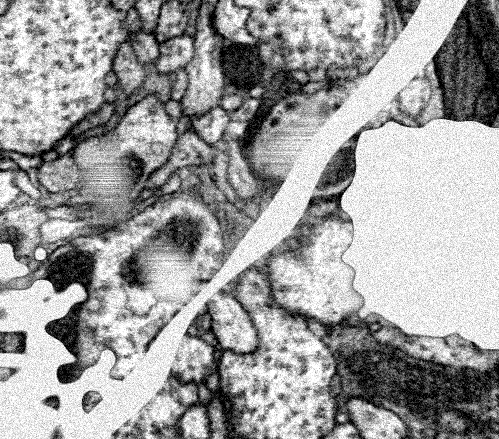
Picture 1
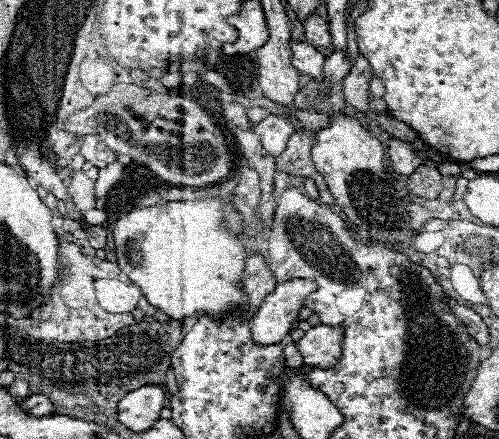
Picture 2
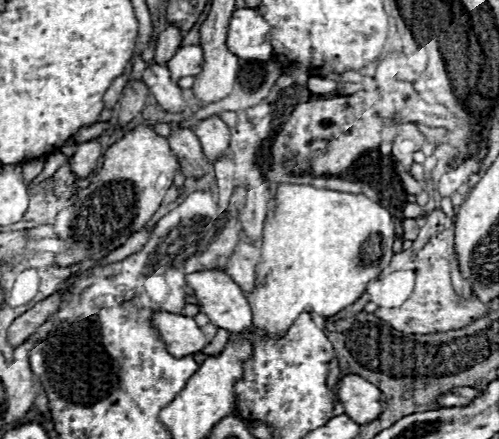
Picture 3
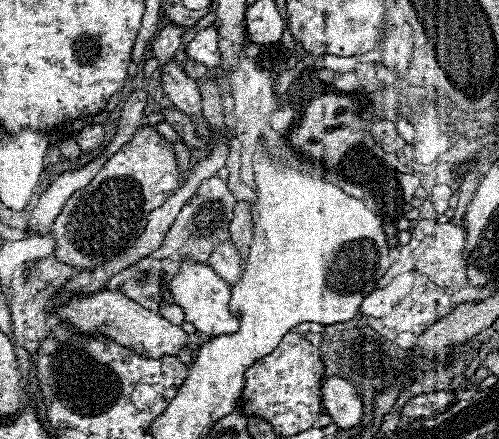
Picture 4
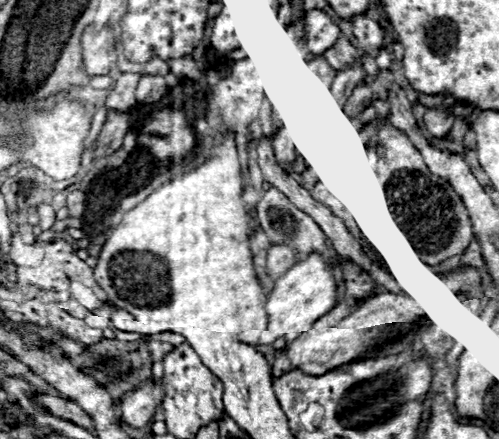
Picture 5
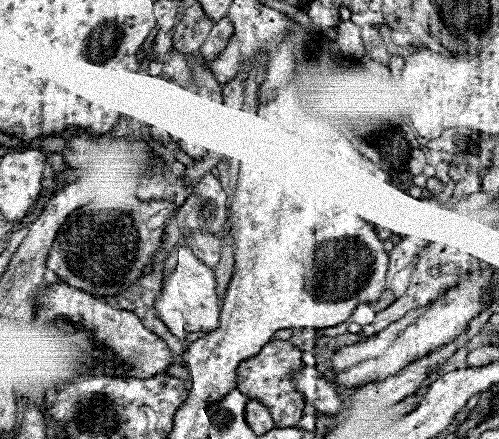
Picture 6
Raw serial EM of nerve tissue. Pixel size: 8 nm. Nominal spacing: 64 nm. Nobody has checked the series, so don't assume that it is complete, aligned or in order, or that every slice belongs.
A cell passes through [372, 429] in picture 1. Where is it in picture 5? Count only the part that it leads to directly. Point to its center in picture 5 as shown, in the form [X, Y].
[138, 405]

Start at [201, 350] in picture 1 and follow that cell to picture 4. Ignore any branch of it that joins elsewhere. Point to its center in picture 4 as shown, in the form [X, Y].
[106, 311]

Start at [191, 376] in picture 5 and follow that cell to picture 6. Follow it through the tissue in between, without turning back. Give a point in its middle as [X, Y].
[267, 378]

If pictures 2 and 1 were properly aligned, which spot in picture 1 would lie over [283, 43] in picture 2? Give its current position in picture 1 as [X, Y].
[202, 32]

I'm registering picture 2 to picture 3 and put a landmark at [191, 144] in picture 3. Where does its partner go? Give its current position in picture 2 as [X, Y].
[299, 137]

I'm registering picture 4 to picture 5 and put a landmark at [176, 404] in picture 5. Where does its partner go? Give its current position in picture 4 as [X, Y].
[299, 397]

